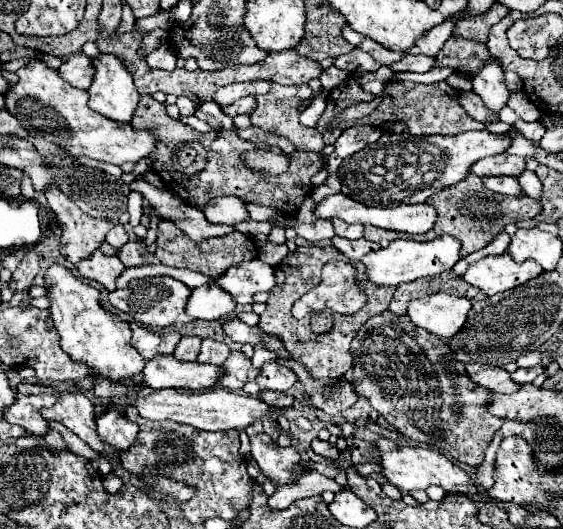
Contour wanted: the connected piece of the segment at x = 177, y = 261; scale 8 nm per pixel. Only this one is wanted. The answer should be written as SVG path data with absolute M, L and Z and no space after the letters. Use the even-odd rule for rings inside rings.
M161 221L159 223L159 233L157 233L157 251L155 251L155 255L159 257L159 261L163 265L169 265L169 267L187 267L187 269L199 271L203 275L219 277L231 265L239 265L245 259L257 257L257 243L251 237L235 231L235 233L211 239L209 245L205 245L205 247L197 247L171 221Z

